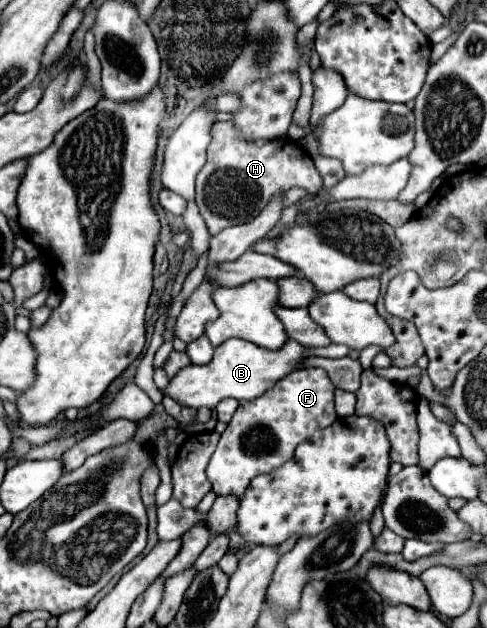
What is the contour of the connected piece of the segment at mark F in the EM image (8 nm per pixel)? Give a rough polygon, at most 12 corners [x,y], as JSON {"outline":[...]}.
{"outline":[[323,368],[243,402],[207,466],[243,496],[337,420]]}

